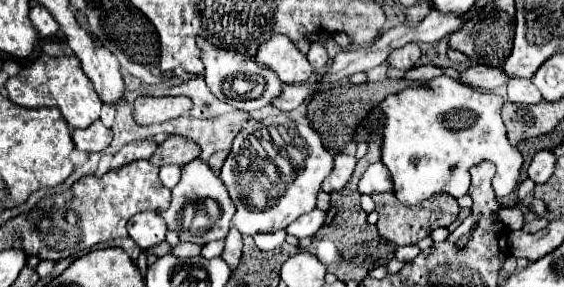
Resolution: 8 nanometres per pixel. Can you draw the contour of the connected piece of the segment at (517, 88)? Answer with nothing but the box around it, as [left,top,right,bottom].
[507,79,543,105]

